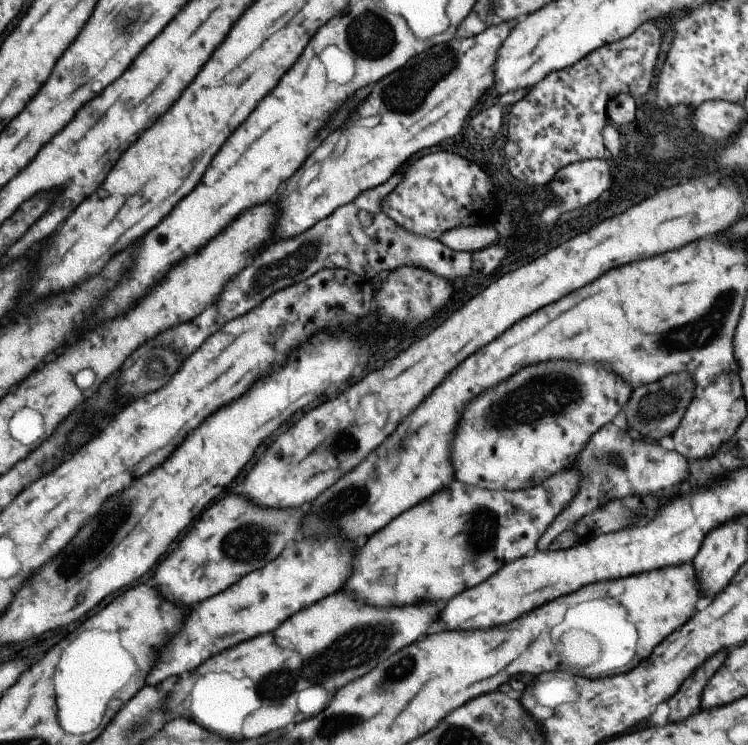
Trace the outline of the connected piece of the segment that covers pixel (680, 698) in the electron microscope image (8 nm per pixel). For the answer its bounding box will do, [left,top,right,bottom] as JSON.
[667,650,727,722]

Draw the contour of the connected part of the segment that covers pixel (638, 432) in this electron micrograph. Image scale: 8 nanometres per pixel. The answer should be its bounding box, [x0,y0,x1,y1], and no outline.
[622,372,693,443]

